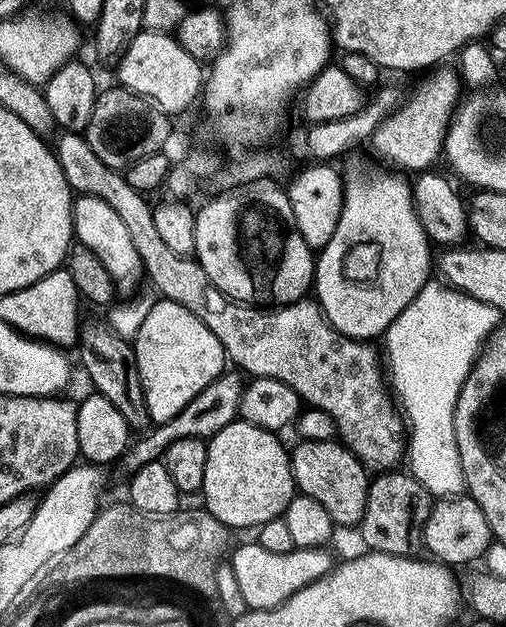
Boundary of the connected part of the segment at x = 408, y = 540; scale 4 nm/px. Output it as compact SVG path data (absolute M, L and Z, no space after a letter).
M392 469L381 472L370 482L365 503L365 515L358 525L367 550L384 552L386 555L415 556L421 548L418 530L427 523L434 501L425 486L409 472Z

